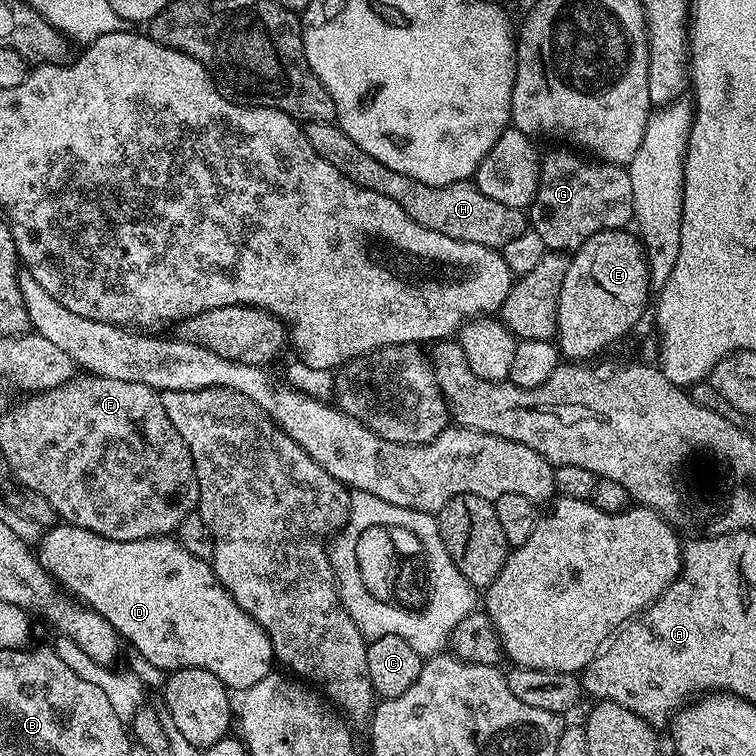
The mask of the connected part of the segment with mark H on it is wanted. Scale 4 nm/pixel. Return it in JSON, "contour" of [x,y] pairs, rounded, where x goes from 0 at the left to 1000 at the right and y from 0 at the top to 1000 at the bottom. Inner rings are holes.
{"contour":[[[410,161],[402,164],[401,171],[421,209],[431,209],[431,214],[463,235],[463,241],[484,251],[495,251],[495,257],[507,257],[516,262],[516,267],[526,267],[526,272],[532,272],[532,278],[537,278],[537,283],[542,283],[553,299],[563,299],[563,304],[574,304],[579,310],[590,310],[590,315],[611,320],[632,320],[632,325],[657,331],[667,329],[669,320],[685,315],[685,310],[700,306],[701,292],[689,276],[664,272],[664,267],[643,262],[643,257],[638,257],[627,241],[607,238],[595,246],[563,246],[563,241],[537,235],[526,230],[526,225],[505,220],[500,209],[484,204],[484,198],[479,198],[479,193],[463,184],[443,161]]]}

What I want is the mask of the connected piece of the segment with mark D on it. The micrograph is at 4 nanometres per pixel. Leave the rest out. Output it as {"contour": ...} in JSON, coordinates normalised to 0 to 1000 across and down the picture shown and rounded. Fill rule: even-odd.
{"contour":[[[79,690],[73,698],[65,698],[57,705],[50,721],[50,734],[60,754],[67,758],[83,779],[87,779],[97,790],[104,791],[142,823],[146,823],[146,828],[155,836],[160,848],[169,851],[171,847],[176,852],[173,856],[177,861],[193,870],[196,876],[202,877],[204,881],[217,885],[222,892],[234,889],[238,884],[278,886],[278,892],[290,897],[296,903],[298,910],[321,913],[336,907],[336,902],[347,902],[347,897],[352,897],[362,886],[360,851],[354,840],[347,833],[347,828],[341,828],[341,823],[336,817],[331,817],[331,812],[325,812],[325,807],[320,807],[320,802],[315,802],[315,796],[310,796],[310,791],[296,779],[294,770],[286,763],[286,755],[280,751],[279,745],[267,738],[257,738],[257,733],[251,733],[251,728],[246,728],[246,722],[241,722],[238,716],[226,708],[156,717],[151,712],[135,712],[135,706],[124,706],[108,696]]]}

